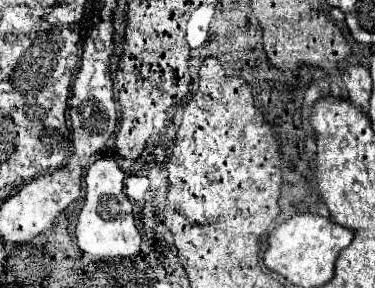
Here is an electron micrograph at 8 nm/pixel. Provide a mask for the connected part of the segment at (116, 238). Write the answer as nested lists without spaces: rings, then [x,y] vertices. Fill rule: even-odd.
[[[101,157],[85,171],[85,201],[77,217],[75,237],[81,251],[93,251],[107,257],[131,257],[139,253],[141,235],[135,227],[133,207],[123,193],[125,173],[111,157]]]

